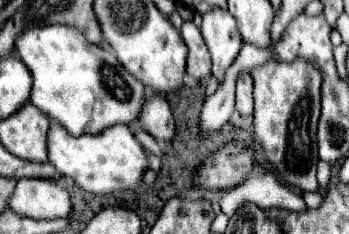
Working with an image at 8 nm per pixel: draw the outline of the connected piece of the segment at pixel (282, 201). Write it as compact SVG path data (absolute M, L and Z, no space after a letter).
M265 170L263 174L253 174L245 184L229 190L221 198L221 210L227 216L233 216L239 204L255 202L261 208L279 208L279 210L305 210L305 202L299 194L293 194L283 182L275 176L273 170Z

